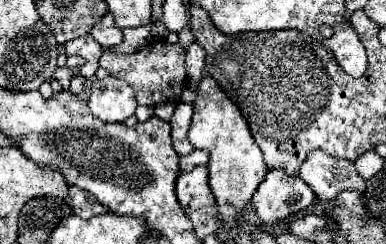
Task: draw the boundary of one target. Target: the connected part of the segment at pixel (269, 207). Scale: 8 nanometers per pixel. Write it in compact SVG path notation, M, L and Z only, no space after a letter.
M280 169L268 171L252 197L256 215L266 225L276 225L314 203L314 191L300 179Z

